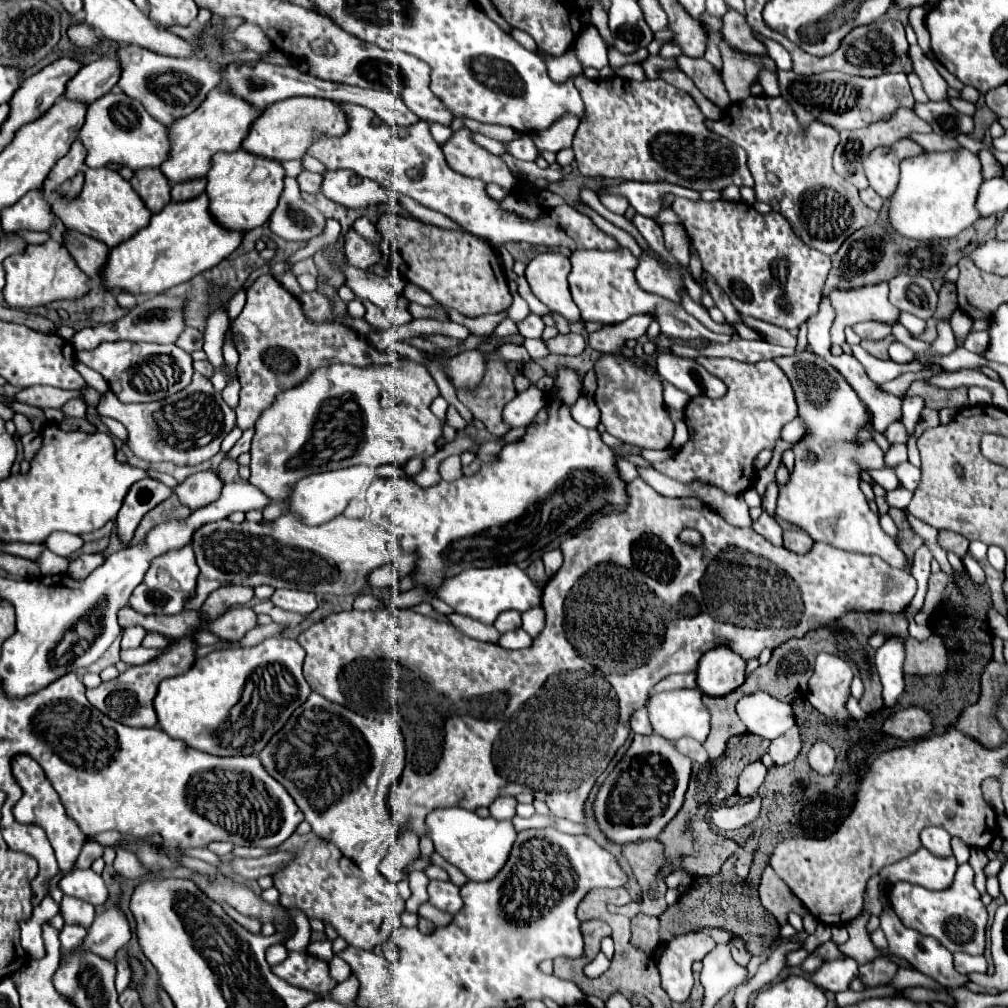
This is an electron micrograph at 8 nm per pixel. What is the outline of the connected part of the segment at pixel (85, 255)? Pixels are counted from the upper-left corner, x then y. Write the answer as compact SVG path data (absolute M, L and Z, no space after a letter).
M67 231L63 245L67 247L69 255L75 259L77 267L89 275L89 277L97 277L99 269L105 263L105 255L109 253L109 247L99 241L99 239L91 239L89 235L83 235L79 231Z

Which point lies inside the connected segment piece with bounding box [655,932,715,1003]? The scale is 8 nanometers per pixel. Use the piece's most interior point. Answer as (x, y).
(674, 959)

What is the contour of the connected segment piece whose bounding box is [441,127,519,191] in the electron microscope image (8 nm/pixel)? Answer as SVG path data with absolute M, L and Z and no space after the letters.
M463 127L453 133L453 137L441 147L449 167L457 173L481 179L485 183L499 183L507 191L519 187L519 181L511 175L507 165L491 155L487 149L473 141L473 131Z

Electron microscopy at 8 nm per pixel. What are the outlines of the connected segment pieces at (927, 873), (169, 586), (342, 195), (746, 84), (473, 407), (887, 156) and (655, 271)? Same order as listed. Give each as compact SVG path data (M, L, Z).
M921 847L917 853L901 859L899 863L887 865L879 871L885 883L909 881L925 889L939 891L951 885L957 869L955 857L937 857L929 849Z
M183 547L181 551L173 551L173 555L163 555L161 559L157 559L157 563L153 563L153 567L149 567L145 579L135 587L129 605L143 615L175 615L183 611L185 601L193 595L195 591L195 581L199 575L199 567L195 563L195 555L191 547Z
M327 169L323 173L321 193L331 201L341 203L345 207L353 207L353 209L393 201L391 191L385 191L379 183L373 183L345 169L337 169L337 171Z
M721 43L721 51L727 53L728 73L723 73L723 81L732 102L744 101L751 95L751 85L759 81L761 71L777 71L771 57L753 57L729 49Z
M491 359L487 363L487 373L483 383L475 393L459 391L459 401L473 413L473 419L483 421L489 433L501 437L509 431L509 427L501 421L503 407L517 395L513 387L513 377L505 369L505 361Z
M901 139L887 149L877 147L869 159L865 159L865 175L869 179L869 187L873 187L883 199L889 199L897 187L899 163L921 153L925 153L925 149L913 139Z
M643 249L641 257L639 257L639 265L635 269L635 277L637 277L637 283L641 285L641 289L663 295L663 297L679 303L681 293L685 291L683 271L679 267L683 267L683 271L687 271L691 275L689 265L671 265L659 253L649 253Z

